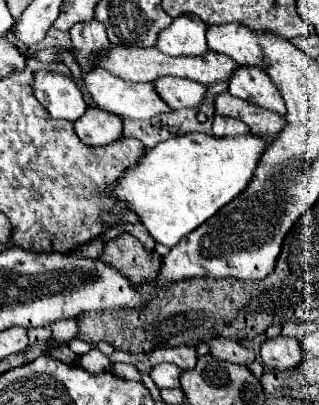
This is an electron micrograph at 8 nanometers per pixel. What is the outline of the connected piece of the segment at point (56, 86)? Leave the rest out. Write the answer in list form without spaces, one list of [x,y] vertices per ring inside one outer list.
[[[39,71],[35,73],[33,91],[37,101],[55,119],[77,121],[87,109],[87,103],[83,101],[81,91],[77,91],[75,81],[67,75]]]

